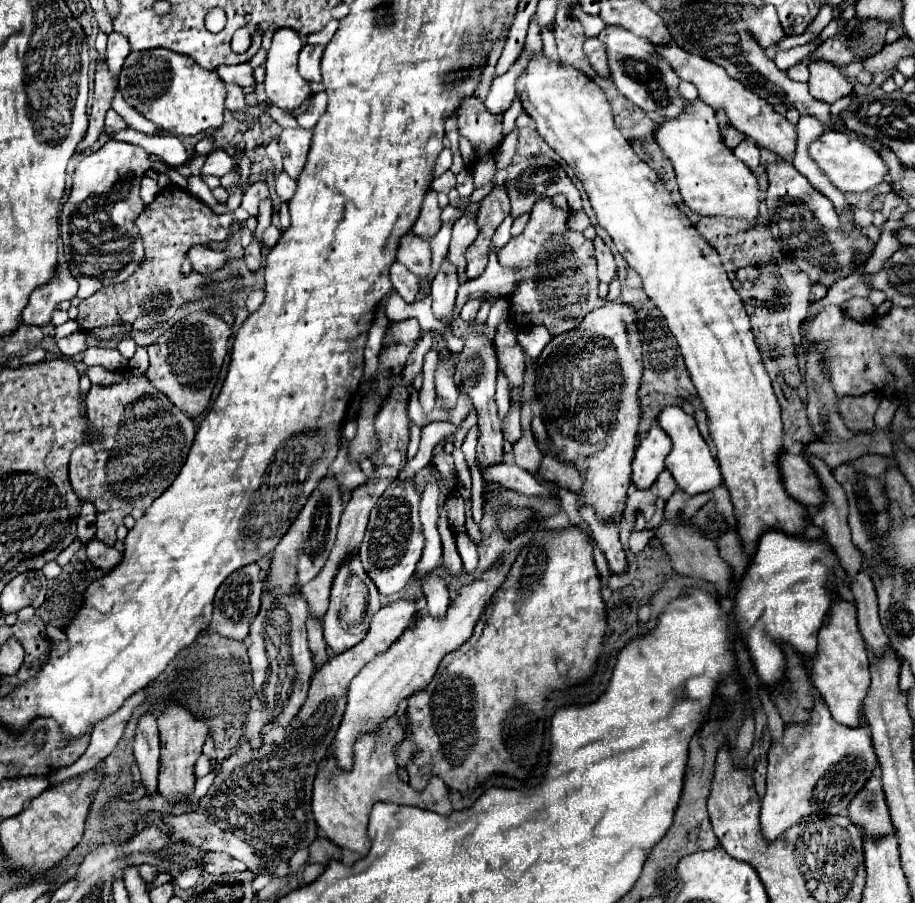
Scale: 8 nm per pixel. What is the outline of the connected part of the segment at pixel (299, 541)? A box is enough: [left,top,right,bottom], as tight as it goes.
[266,476,344,594]

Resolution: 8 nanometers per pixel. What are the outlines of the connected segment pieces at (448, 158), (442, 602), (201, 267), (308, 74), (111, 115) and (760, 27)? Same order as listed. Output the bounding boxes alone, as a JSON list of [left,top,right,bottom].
[[432,148,452,178],[422,574,450,618],[186,246,228,274],[298,44,324,82],[106,110,126,134],[740,6,786,50]]

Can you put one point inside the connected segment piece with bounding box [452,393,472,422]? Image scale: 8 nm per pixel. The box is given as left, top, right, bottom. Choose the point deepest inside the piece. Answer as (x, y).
(464, 403)

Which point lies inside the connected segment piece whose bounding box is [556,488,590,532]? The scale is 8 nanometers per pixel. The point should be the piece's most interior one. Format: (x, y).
(567, 500)

